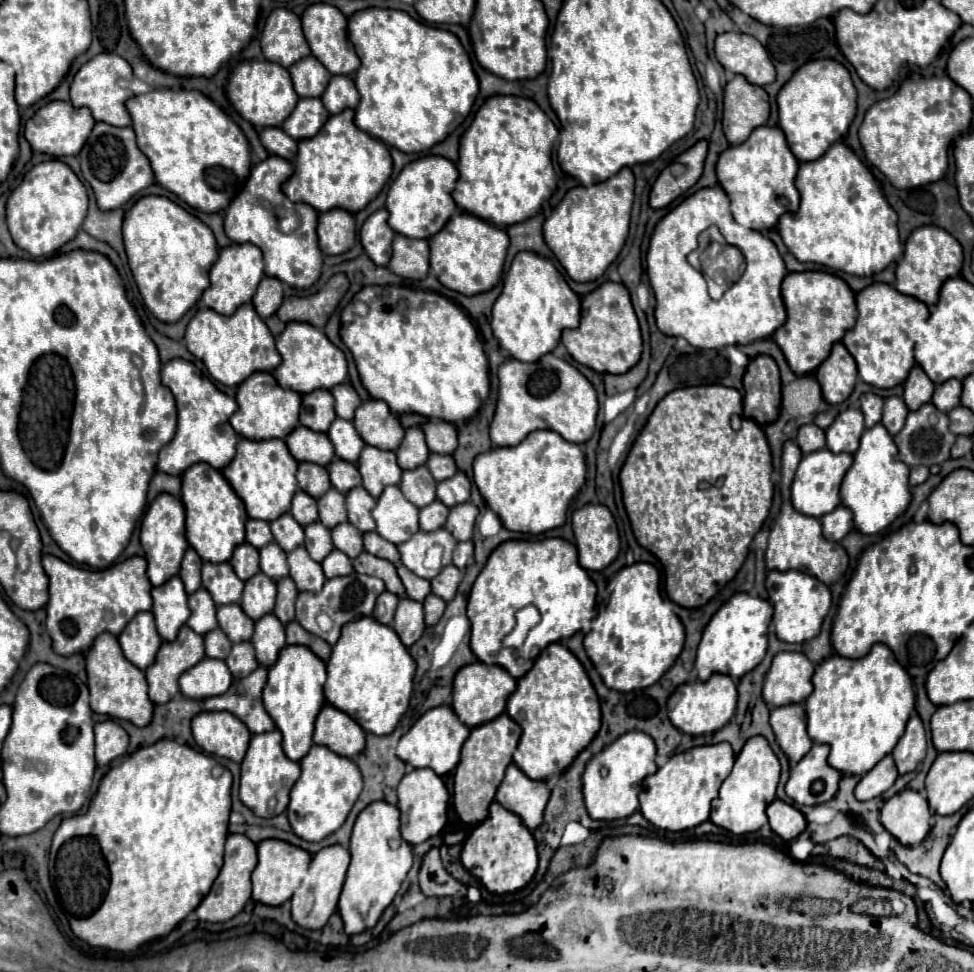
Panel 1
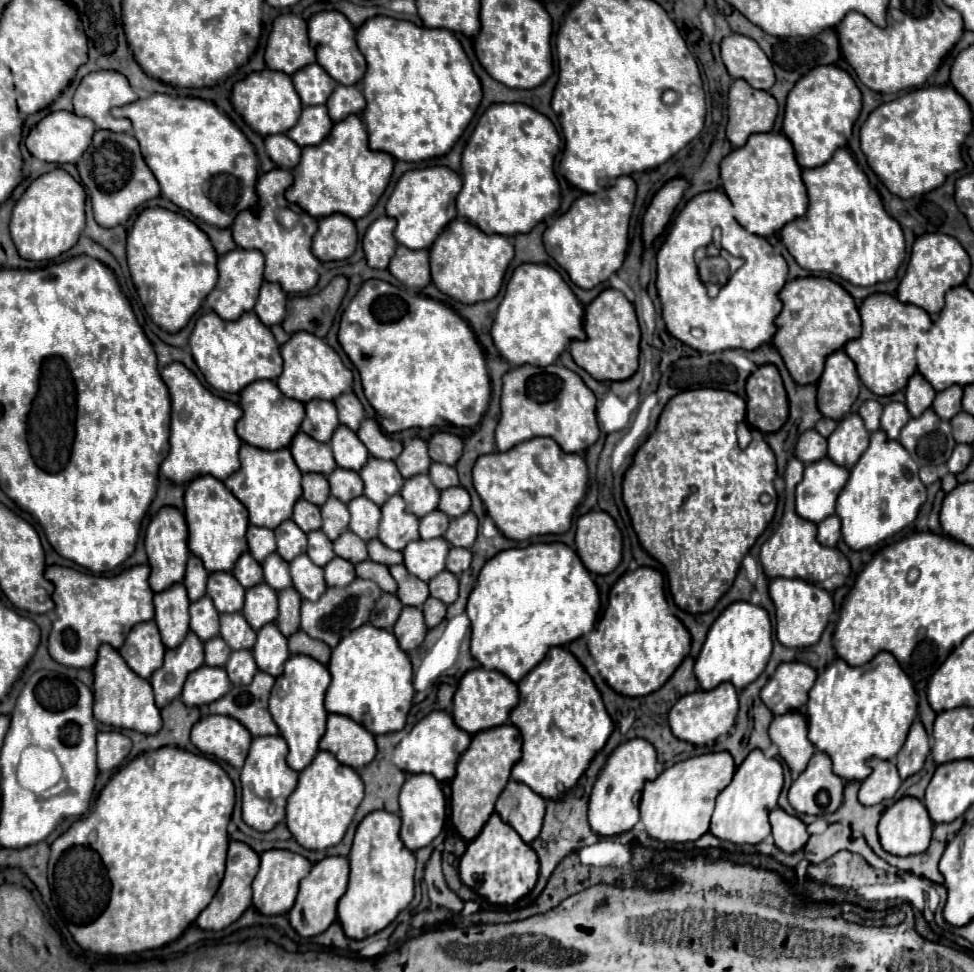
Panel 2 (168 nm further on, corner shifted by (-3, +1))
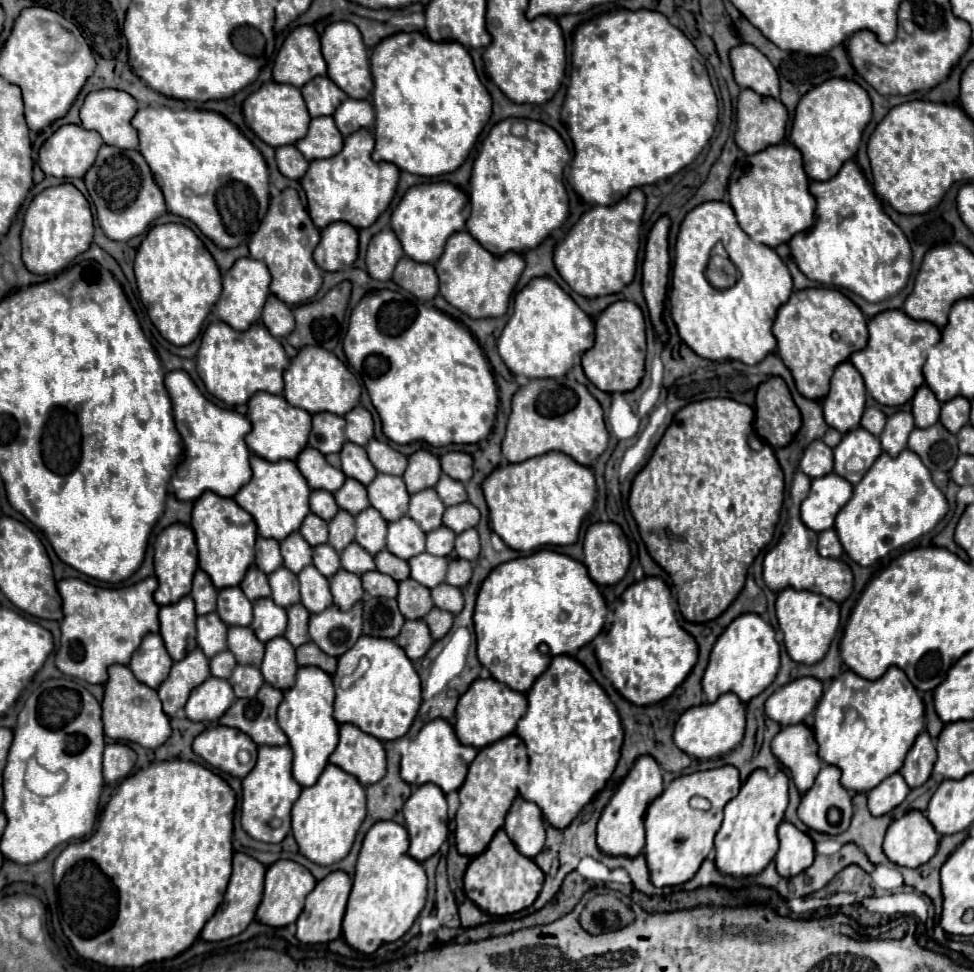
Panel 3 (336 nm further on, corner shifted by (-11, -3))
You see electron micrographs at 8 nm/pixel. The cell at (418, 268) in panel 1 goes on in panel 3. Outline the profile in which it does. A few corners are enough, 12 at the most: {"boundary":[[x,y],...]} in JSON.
{"boundary":[[403,257],[393,283],[417,299],[439,291],[433,265]]}

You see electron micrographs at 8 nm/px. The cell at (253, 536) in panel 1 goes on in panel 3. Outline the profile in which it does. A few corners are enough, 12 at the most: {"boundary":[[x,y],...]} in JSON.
{"boundary":[[257,537],[255,565],[265,575],[283,565],[279,543]]}

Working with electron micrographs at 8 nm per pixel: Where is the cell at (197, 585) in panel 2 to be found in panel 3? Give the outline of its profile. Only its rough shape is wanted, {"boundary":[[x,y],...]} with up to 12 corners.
{"boundary":[[197,569],[191,597],[197,615],[215,611],[217,589]]}

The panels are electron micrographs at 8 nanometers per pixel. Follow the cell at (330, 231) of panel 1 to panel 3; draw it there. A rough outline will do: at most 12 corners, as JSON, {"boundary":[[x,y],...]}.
{"boundary":[[349,223],[321,229],[313,251],[325,271],[355,263],[359,233]]}

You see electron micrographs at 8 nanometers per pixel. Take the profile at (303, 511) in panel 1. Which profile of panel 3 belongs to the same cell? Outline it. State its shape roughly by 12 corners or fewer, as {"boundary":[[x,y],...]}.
{"boundary":[[313,513],[299,533],[311,547],[327,543],[327,523]]}

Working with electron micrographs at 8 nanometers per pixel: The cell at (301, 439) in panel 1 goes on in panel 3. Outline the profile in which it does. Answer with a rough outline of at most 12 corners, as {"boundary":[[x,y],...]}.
{"boundary":[[313,447],[297,457],[311,489],[335,493],[345,483]]}

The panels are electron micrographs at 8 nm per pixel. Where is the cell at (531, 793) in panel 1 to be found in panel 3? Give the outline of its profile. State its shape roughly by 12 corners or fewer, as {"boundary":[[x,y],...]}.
{"boundary":[[513,801],[503,829],[533,859],[545,845],[541,809]]}

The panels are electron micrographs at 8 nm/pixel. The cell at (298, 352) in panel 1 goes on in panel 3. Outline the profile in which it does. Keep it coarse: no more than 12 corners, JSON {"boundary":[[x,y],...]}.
{"boundary":[[303,347],[285,399],[315,415],[359,403],[355,375],[323,347]]}

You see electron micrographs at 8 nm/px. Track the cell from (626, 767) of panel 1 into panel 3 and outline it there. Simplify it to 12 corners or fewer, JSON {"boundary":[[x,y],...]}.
{"boundary":[[635,761],[597,823],[611,857],[637,857],[643,817],[663,793],[661,767]]}

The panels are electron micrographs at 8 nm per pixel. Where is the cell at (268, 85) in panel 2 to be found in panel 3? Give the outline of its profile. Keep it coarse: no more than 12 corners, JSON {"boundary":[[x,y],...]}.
{"boundary":[[263,83],[243,103],[253,133],[295,145],[311,117],[301,91]]}

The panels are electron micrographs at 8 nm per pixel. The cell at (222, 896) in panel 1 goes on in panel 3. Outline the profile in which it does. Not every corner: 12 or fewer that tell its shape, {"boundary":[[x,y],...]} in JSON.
{"boundary":[[235,853],[223,905],[201,931],[223,941],[247,929],[265,865]]}

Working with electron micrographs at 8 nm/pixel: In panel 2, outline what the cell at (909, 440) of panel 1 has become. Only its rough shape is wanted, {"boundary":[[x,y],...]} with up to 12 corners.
{"boundary":[[933,409],[911,417],[899,443],[917,465],[943,465],[955,447]]}

